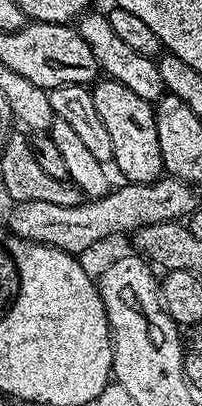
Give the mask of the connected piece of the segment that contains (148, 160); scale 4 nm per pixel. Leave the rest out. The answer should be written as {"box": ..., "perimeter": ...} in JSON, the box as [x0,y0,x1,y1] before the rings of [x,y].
{"box":[92,79,165,185],"perimeter":[[[101,79],[92,86],[95,111],[103,119],[103,127],[111,134],[112,164],[122,173],[126,182],[146,185],[159,180],[165,173],[163,155],[159,151],[159,131],[155,127],[155,109],[150,102],[139,99],[131,87],[112,79]]]}

